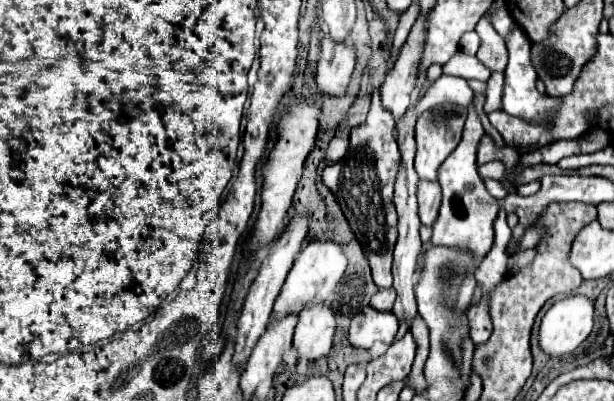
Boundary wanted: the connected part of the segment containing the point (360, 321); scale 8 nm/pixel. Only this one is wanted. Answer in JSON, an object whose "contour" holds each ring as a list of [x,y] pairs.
{"contour":[[[366,306],[352,318],[348,342],[354,348],[368,350],[374,342],[392,344],[398,332],[398,318],[392,312],[376,312],[374,308]]]}

